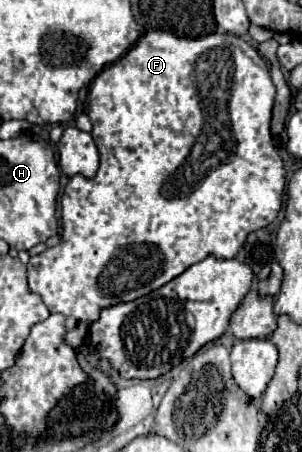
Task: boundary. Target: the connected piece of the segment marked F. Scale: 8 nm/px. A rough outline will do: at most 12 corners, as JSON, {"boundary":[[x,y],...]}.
{"boundary":[[146,31],[90,87],[100,151],[50,313],[94,323],[282,207],[266,59]]}

